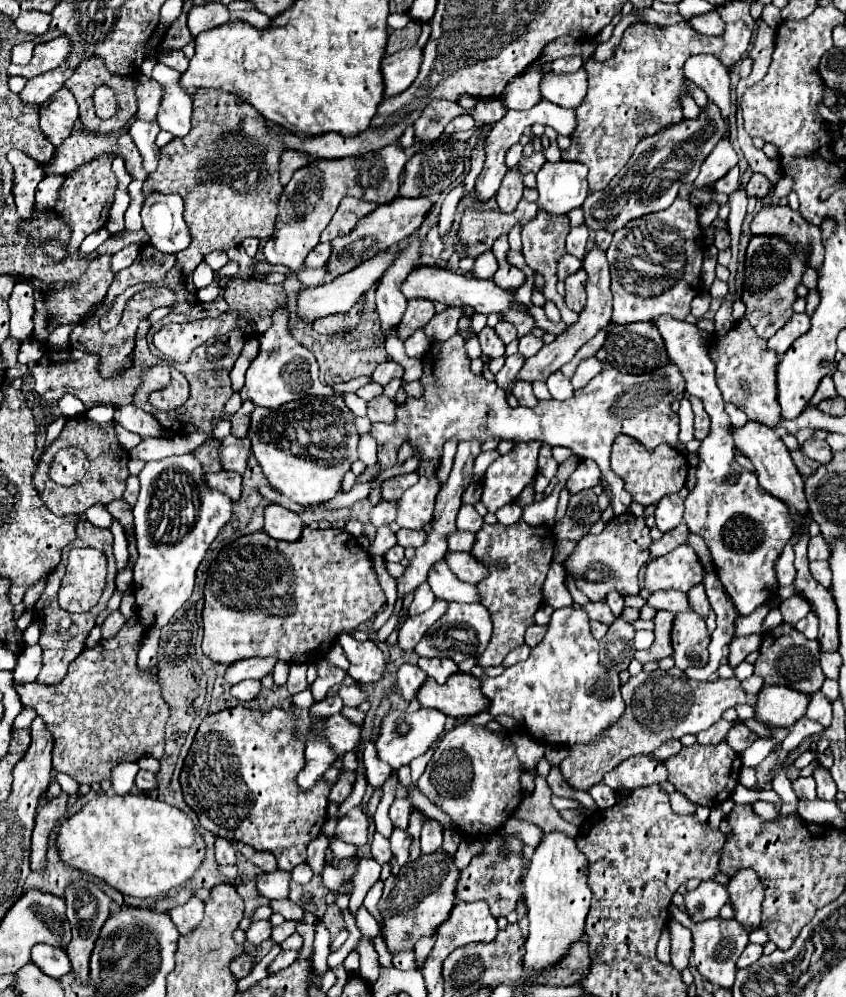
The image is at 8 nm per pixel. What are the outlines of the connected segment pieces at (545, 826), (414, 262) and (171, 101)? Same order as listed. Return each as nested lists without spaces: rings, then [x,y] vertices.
[[[538,777],[534,793],[522,801],[516,815],[524,821],[536,823],[538,827],[542,827],[544,833],[558,831],[558,833],[564,833],[564,835],[576,839],[578,837],[578,827],[560,817],[560,813],[552,807],[550,797],[552,797],[552,791],[550,791],[546,779]]]
[[[412,233],[406,245],[410,245],[410,249],[406,249],[406,253],[402,253],[402,257],[394,261],[394,265],[386,271],[386,277],[382,277],[382,281],[378,283],[378,289],[375,292],[376,309],[382,321],[384,335],[394,333],[402,321],[408,299],[402,295],[400,285],[406,281],[408,273],[414,267],[418,267],[420,253],[422,253],[422,241],[418,233]]]
[[[158,63],[152,71],[152,77],[160,83],[164,91],[158,117],[156,117],[160,129],[172,133],[174,137],[186,137],[192,119],[192,97],[180,85],[182,73]]]

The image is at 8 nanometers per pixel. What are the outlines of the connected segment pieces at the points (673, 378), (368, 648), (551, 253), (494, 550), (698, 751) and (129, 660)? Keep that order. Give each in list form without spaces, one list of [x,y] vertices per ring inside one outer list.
[[[454,335],[446,343],[438,343],[428,353],[428,363],[422,375],[424,397],[408,401],[398,407],[398,421],[394,425],[372,425],[372,435],[378,441],[378,463],[366,467],[358,481],[368,481],[380,467],[394,467],[398,447],[410,439],[416,455],[422,455],[424,461],[418,467],[418,475],[428,475],[436,471],[442,445],[448,439],[468,441],[472,437],[482,437],[482,441],[500,435],[502,439],[512,441],[544,441],[572,449],[582,459],[594,459],[601,474],[611,487],[614,515],[626,513],[626,505],[620,501],[624,481],[619,479],[610,467],[610,447],[618,435],[628,435],[640,441],[646,449],[654,449],[662,443],[676,447],[678,445],[678,413],[672,411],[672,403],[680,393],[686,391],[686,381],[680,369],[668,361],[662,369],[654,369],[642,375],[622,375],[614,367],[604,367],[584,389],[576,391],[568,401],[538,401],[534,409],[516,407],[512,409],[506,403],[504,391],[486,381],[482,375],[470,371],[470,359],[464,351],[462,337]]]
[[[342,633],[338,637],[338,643],[344,647],[348,661],[350,661],[350,669],[348,675],[356,681],[356,683],[374,683],[380,681],[384,671],[386,671],[386,661],[384,661],[384,653],[380,651],[380,647],[374,641],[356,641],[354,637],[350,637],[348,633]]]
[[[538,209],[536,217],[530,219],[522,227],[522,255],[526,257],[526,263],[528,263],[530,269],[534,269],[534,271],[538,271],[538,273],[544,275],[544,279],[546,279],[546,285],[544,285],[544,291],[542,291],[544,297],[552,299],[556,303],[556,307],[560,309],[562,321],[566,325],[574,325],[578,321],[578,315],[572,313],[566,307],[564,299],[556,291],[556,283],[558,283],[558,277],[556,277],[558,265],[556,263],[566,255],[566,237],[568,237],[568,233],[570,233],[570,219],[568,219],[568,215],[550,215],[544,209]]]
[[[522,519],[514,525],[484,525],[476,533],[476,545],[472,551],[478,561],[490,565],[490,577],[486,577],[478,589],[482,593],[482,605],[490,611],[494,623],[488,649],[478,659],[478,665],[502,665],[504,657],[524,643],[524,633],[534,625],[534,613],[542,605],[542,583],[554,555],[554,533],[548,525],[532,527]]]
[[[694,743],[690,747],[682,747],[682,751],[678,755],[674,755],[666,761],[668,781],[676,787],[676,791],[686,795],[692,803],[708,805],[708,807],[716,807],[732,795],[734,787],[738,785],[740,767],[742,767],[740,755],[734,753],[728,743],[724,743],[724,745]]]
[[[134,621],[134,627],[122,627],[120,633],[112,639],[102,639],[92,649],[84,649],[60,685],[40,685],[40,683],[14,683],[24,707],[36,709],[36,713],[46,721],[48,729],[54,735],[52,763],[54,769],[74,777],[78,783],[96,783],[110,779],[110,771],[124,761],[138,761],[144,755],[162,759],[164,755],[164,725],[170,717],[170,705],[162,697],[158,685],[158,675],[154,671],[142,671],[136,667],[138,641],[142,641],[144,627],[140,621]]]

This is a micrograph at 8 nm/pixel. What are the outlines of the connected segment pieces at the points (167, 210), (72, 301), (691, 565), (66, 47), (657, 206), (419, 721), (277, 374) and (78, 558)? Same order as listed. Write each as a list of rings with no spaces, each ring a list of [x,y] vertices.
[[[152,193],[144,207],[142,207],[142,221],[144,221],[144,229],[150,235],[150,245],[154,245],[158,251],[162,253],[178,253],[188,249],[190,245],[190,231],[182,219],[182,211],[184,211],[184,201],[178,195],[160,195],[160,193]]]
[[[104,253],[104,255],[98,255],[96,259],[90,261],[88,269],[82,273],[80,279],[76,281],[62,281],[62,283],[50,283],[46,284],[41,281],[31,281],[30,277],[24,279],[20,275],[12,275],[16,281],[26,281],[34,286],[34,329],[38,335],[33,335],[33,339],[41,344],[47,343],[47,339],[50,333],[60,327],[60,325],[68,325],[68,323],[82,323],[92,311],[94,307],[104,299],[110,283],[114,281],[114,273],[112,273],[112,255]]]
[[[680,545],[672,553],[648,563],[644,585],[652,593],[660,589],[678,589],[686,593],[702,581],[702,573],[704,569],[696,551],[690,545]]]
[[[66,35],[64,37],[58,37],[58,39],[52,39],[48,43],[38,43],[34,47],[32,61],[26,67],[20,67],[20,65],[14,65],[12,63],[8,67],[8,77],[20,75],[20,77],[32,79],[36,75],[42,75],[46,71],[52,71],[52,69],[60,67],[68,59],[70,51],[72,51],[72,41]]]
[[[710,101],[708,109],[702,109],[700,119],[684,119],[682,125],[674,125],[674,129],[664,129],[662,133],[640,141],[628,165],[610,181],[610,185],[586,197],[582,205],[586,225],[592,231],[604,229],[608,233],[616,233],[630,219],[638,219],[642,215],[670,207],[674,197],[678,195],[678,189],[686,183],[696,181],[700,165],[714,149],[714,145],[724,137],[724,133],[726,121],[722,121],[720,109],[714,107],[714,103]]]
[[[420,707],[418,711],[392,711],[382,721],[382,733],[376,741],[378,757],[386,761],[392,769],[400,769],[402,765],[410,765],[414,757],[424,755],[444,733],[446,715],[438,713],[436,709]]]
[[[284,303],[284,307],[272,315],[270,329],[260,337],[260,353],[250,363],[246,371],[246,385],[240,391],[242,401],[250,399],[254,405],[278,409],[286,401],[296,401],[308,395],[332,395],[332,389],[324,387],[318,379],[318,363],[314,355],[288,333],[286,321],[288,321],[288,305]]]
[[[72,549],[66,575],[62,579],[62,609],[70,613],[90,611],[102,591],[106,579],[106,555],[98,549]]]

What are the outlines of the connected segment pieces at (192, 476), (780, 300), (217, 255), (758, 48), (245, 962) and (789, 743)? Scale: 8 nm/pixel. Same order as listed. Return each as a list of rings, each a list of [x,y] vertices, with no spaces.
[[[194,455],[150,461],[138,477],[142,489],[132,509],[138,543],[134,595],[144,627],[160,629],[190,599],[198,565],[232,517],[232,499],[206,485],[204,469]]]
[[[752,237],[748,251],[746,251],[746,277],[744,277],[744,293],[742,293],[742,301],[746,303],[746,319],[750,321],[750,325],[754,327],[754,331],[762,337],[762,339],[770,339],[778,329],[782,329],[786,325],[786,321],[794,315],[792,305],[796,301],[796,285],[800,283],[800,277],[806,269],[806,255],[804,253],[796,253],[786,241],[776,239],[776,237]]]
[[[212,251],[204,261],[206,261],[208,265],[212,265],[214,271],[218,271],[218,269],[222,269],[230,259],[228,259],[228,255],[226,255],[224,251]]]
[[[760,21],[754,47],[748,51],[748,57],[754,59],[754,67],[752,67],[752,73],[750,73],[746,79],[742,79],[742,81],[738,83],[738,87],[736,87],[738,97],[742,97],[748,87],[752,87],[754,83],[758,83],[760,79],[764,79],[764,75],[766,75],[766,71],[768,71],[768,67],[770,67],[770,61],[772,61],[774,45],[776,45],[774,31],[772,31],[764,21]]]
[[[242,953],[242,957],[238,957],[238,961],[234,961],[234,965],[230,965],[230,969],[234,973],[234,979],[238,981],[238,979],[246,977],[252,971],[252,961],[246,953]]]
[[[802,717],[798,723],[794,723],[794,725],[790,727],[788,737],[782,741],[782,751],[784,751],[784,753],[792,751],[796,745],[800,745],[800,743],[802,743],[802,739],[804,739],[804,737],[814,735],[814,733],[822,733],[824,729],[826,729],[826,727],[822,727],[820,723],[814,723],[812,719]]]

